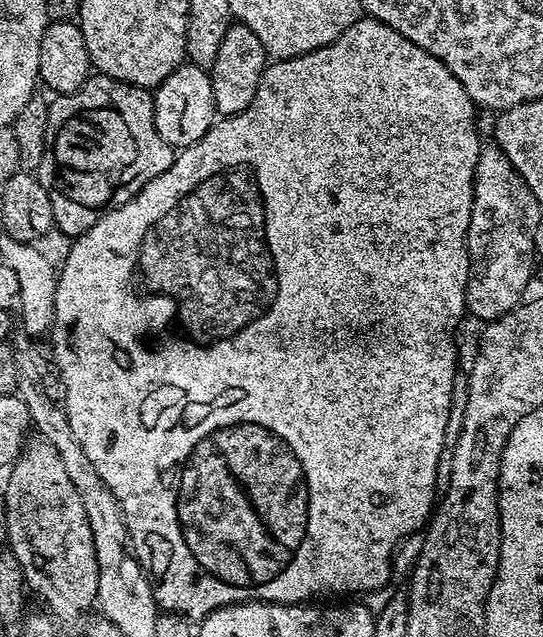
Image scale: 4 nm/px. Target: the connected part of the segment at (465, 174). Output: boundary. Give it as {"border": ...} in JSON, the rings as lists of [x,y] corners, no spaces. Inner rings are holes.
{"border":[[[361,16],[361,17],[360,17],[360,19],[359,19],[359,20],[357,20],[357,21],[356,21],[356,22],[355,22],[355,23],[354,23],[354,24],[353,24],[353,26],[351,26],[351,27],[350,27],[350,28],[346,28],[346,32],[342,32],[342,36],[338,36],[338,40],[334,40],[334,41],[333,41],[333,42],[331,42],[331,43],[330,43],[330,44],[326,44],[326,45],[325,45],[325,46],[323,46],[323,47],[322,47],[322,48],[318,48],[318,49],[317,49],[317,50],[311,50],[311,51],[310,51],[310,52],[306,52],[306,53],[305,53],[305,54],[303,54],[303,55],[302,55],[302,56],[298,56],[298,57],[297,57],[297,58],[281,58],[281,59],[279,59],[279,60],[276,60],[276,61],[273,61],[273,62],[272,62],[272,63],[271,63],[271,64],[269,64],[269,65],[267,65],[267,66],[265,66],[265,68],[264,68],[264,75],[263,75],[263,76],[262,76],[262,80],[261,80],[261,81],[260,81],[260,83],[259,83],[259,84],[258,84],[258,92],[254,92],[254,100],[253,100],[253,101],[252,101],[252,102],[251,102],[251,103],[250,103],[250,104],[249,104],[249,106],[248,106],[248,107],[246,107],[246,108],[245,108],[245,109],[244,109],[244,111],[243,111],[243,112],[241,112],[241,114],[229,114],[229,115],[227,115],[227,116],[224,116],[224,117],[221,117],[221,118],[220,118],[220,119],[219,119],[219,121],[217,121],[217,122],[216,122],[216,123],[215,123],[215,124],[214,124],[214,125],[213,125],[213,126],[211,126],[211,127],[210,127],[210,129],[208,129],[208,131],[207,131],[207,132],[206,132],[206,136],[202,136],[202,140],[198,140],[198,141],[197,141],[197,142],[196,142],[196,143],[194,143],[194,145],[192,145],[192,146],[186,146],[186,147],[183,147],[183,149],[181,149],[181,150],[180,150],[180,151],[179,151],[179,153],[177,153],[177,155],[176,155],[176,158],[175,158],[175,160],[174,160],[174,161],[172,161],[172,163],[171,163],[171,164],[170,164],[170,168],[166,168],[166,172],[162,172],[162,176],[158,176],[158,177],[157,177],[157,178],[155,178],[155,179],[154,179],[154,180],[150,180],[150,181],[149,181],[149,182],[147,182],[147,184],[146,184],[146,185],[144,185],[144,186],[143,186],[143,188],[142,188],[142,189],[141,189],[141,190],[140,190],[140,191],[138,191],[138,193],[136,193],[136,197],[135,197],[135,198],[131,198],[131,200],[130,200],[130,201],[129,201],[129,202],[127,202],[127,203],[126,203],[126,204],[122,204],[122,205],[121,205],[121,206],[120,206],[120,207],[118,207],[118,208],[117,208],[117,209],[116,209],[116,210],[110,210],[110,211],[108,211],[108,213],[107,213],[107,214],[104,214],[104,215],[102,215],[102,216],[101,216],[101,218],[100,218],[100,219],[99,219],[99,220],[98,220],[98,221],[96,221],[96,222],[95,222],[95,223],[94,223],[94,224],[93,224],[93,225],[92,225],[92,227],[90,227],[90,228],[89,228],[89,230],[88,230],[88,231],[87,231],[87,232],[86,232],[86,233],[84,233],[84,234],[77,234],[77,235],[75,235],[75,238],[74,238],[74,241],[73,241],[73,242],[76,242],[76,243],[74,243],[74,244],[73,244],[73,246],[72,246],[72,247],[70,247],[70,248],[69,248],[69,250],[68,250],[68,255],[66,255],[66,256],[65,256],[65,258],[64,258],[64,267],[63,267],[63,266],[62,266],[62,265],[61,265],[61,266],[60,266],[60,267],[59,267],[59,270],[58,270],[58,277],[57,277],[57,279],[56,279],[56,295],[55,295],[55,296],[54,296],[54,320],[53,320],[53,321],[52,321],[52,328],[51,328],[51,331],[50,331],[50,339],[51,339],[51,338],[52,338],[52,354],[53,354],[53,356],[54,356],[54,357],[56,357],[56,366],[57,366],[57,367],[56,367],[56,366],[55,366],[55,369],[56,369],[56,370],[57,370],[57,371],[58,371],[58,373],[59,373],[59,375],[60,375],[60,380],[61,380],[61,383],[62,383],[62,389],[63,389],[63,391],[64,391],[64,401],[63,401],[63,403],[62,403],[62,405],[63,405],[63,407],[64,407],[64,414],[65,414],[65,415],[66,415],[66,417],[67,417],[67,418],[68,418],[68,419],[69,419],[69,420],[70,420],[70,432],[74,432],[74,440],[78,440],[78,444],[82,444],[82,452],[86,452],[86,457],[88,457],[88,458],[89,458],[89,459],[90,459],[90,464],[94,464],[94,472],[98,472],[98,476],[102,476],[102,480],[106,480],[106,488],[110,488],[110,492],[114,492],[114,496],[115,496],[115,497],[116,497],[116,498],[117,498],[117,499],[118,499],[118,500],[119,500],[119,501],[120,501],[120,507],[121,507],[121,508],[122,508],[122,509],[124,509],[124,520],[125,520],[125,522],[127,522],[127,524],[128,524],[128,540],[129,540],[129,543],[130,543],[130,549],[131,549],[131,551],[132,551],[132,553],[133,553],[133,554],[135,554],[135,555],[136,555],[136,559],[137,559],[137,560],[138,560],[138,561],[140,561],[140,566],[141,566],[141,568],[143,568],[143,570],[144,570],[144,573],[145,573],[145,574],[147,574],[147,576],[148,576],[148,581],[149,581],[149,582],[151,582],[151,584],[152,584],[152,594],[153,594],[153,596],[154,596],[154,597],[155,597],[155,598],[156,598],[156,604],[157,604],[157,607],[159,607],[159,609],[160,609],[160,610],[161,610],[161,611],[164,611],[164,612],[171,612],[171,613],[173,613],[173,614],[182,614],[182,615],[184,615],[184,617],[185,617],[185,618],[187,618],[187,619],[189,619],[189,620],[199,620],[199,619],[202,619],[202,618],[204,618],[204,617],[206,617],[206,616],[207,616],[207,615],[208,615],[208,614],[209,614],[209,613],[210,613],[210,612],[214,612],[214,611],[215,611],[215,610],[217,610],[217,609],[218,609],[218,608],[222,608],[222,607],[223,607],[223,606],[230,606],[230,605],[233,605],[233,604],[235,604],[235,603],[237,603],[237,602],[282,602],[282,603],[285,603],[285,604],[304,604],[304,603],[307,603],[307,602],[308,602],[308,601],[309,601],[309,600],[320,600],[320,599],[316,599],[316,598],[320,598],[320,597],[322,597],[322,596],[323,596],[323,594],[348,594],[348,595],[344,595],[344,596],[360,596],[360,593],[362,593],[362,592],[363,592],[363,590],[376,590],[376,589],[378,589],[378,588],[379,588],[379,586],[384,586],[384,585],[386,585],[386,584],[387,584],[387,582],[388,582],[388,577],[390,577],[390,576],[391,576],[391,574],[392,574],[392,570],[391,570],[391,568],[390,568],[390,567],[388,567],[388,565],[390,565],[390,564],[391,564],[391,562],[392,562],[392,558],[391,558],[391,554],[392,554],[392,549],[394,549],[394,548],[395,548],[395,546],[396,546],[396,545],[398,545],[398,544],[399,544],[399,542],[400,542],[400,545],[401,545],[401,543],[403,543],[403,542],[404,542],[404,541],[405,541],[405,539],[407,539],[407,537],[408,537],[408,535],[409,535],[409,534],[415,534],[415,533],[417,533],[417,532],[418,532],[418,531],[421,531],[421,530],[422,530],[422,529],[423,529],[423,528],[424,528],[424,527],[425,527],[425,524],[426,524],[426,523],[427,523],[427,522],[428,522],[428,521],[429,521],[429,518],[430,518],[430,515],[431,515],[431,514],[432,514],[432,513],[433,513],[433,510],[434,510],[434,507],[435,507],[435,506],[436,506],[436,505],[437,505],[437,502],[438,502],[438,493],[437,493],[437,492],[436,492],[436,490],[435,490],[435,477],[436,477],[436,475],[437,475],[437,467],[438,467],[438,460],[439,460],[439,457],[440,457],[440,456],[441,456],[441,455],[442,455],[442,446],[443,446],[443,437],[444,437],[444,435],[445,435],[445,433],[446,433],[446,420],[447,420],[447,417],[448,417],[448,415],[449,415],[449,411],[450,411],[450,394],[451,394],[451,388],[452,388],[452,387],[453,387],[453,381],[454,381],[454,374],[455,374],[455,372],[456,372],[456,370],[457,370],[457,369],[458,369],[458,363],[456,363],[456,342],[455,342],[455,340],[454,340],[454,339],[452,339],[452,326],[456,326],[456,325],[458,325],[458,324],[459,324],[459,322],[460,322],[460,321],[462,321],[462,320],[463,320],[463,318],[466,318],[466,307],[465,307],[465,304],[464,304],[464,301],[465,301],[465,300],[466,300],[466,284],[467,284],[467,283],[468,283],[468,229],[469,229],[469,228],[470,228],[470,212],[471,212],[471,211],[472,211],[472,201],[473,201],[473,200],[474,200],[474,168],[475,168],[475,167],[476,167],[476,163],[477,163],[477,162],[478,162],[478,156],[479,156],[479,155],[480,155],[480,151],[481,151],[481,149],[482,149],[482,141],[481,141],[481,142],[480,142],[480,134],[479,134],[479,132],[478,132],[478,131],[476,131],[476,113],[478,113],[478,110],[477,110],[477,107],[476,107],[476,106],[475,106],[475,105],[474,105],[474,103],[473,103],[473,100],[472,100],[472,97],[470,97],[470,95],[469,95],[469,94],[468,94],[468,93],[467,93],[467,92],[466,92],[466,88],[462,88],[462,84],[461,84],[461,83],[460,83],[460,81],[459,81],[459,80],[457,80],[457,78],[456,78],[456,77],[455,77],[455,76],[453,76],[453,75],[452,75],[452,74],[451,74],[451,72],[450,72],[450,71],[449,71],[449,70],[447,70],[447,68],[446,68],[446,67],[445,67],[445,66],[444,66],[444,65],[443,65],[443,64],[442,64],[442,63],[441,63],[441,62],[440,62],[440,61],[439,61],[439,60],[437,60],[437,59],[436,59],[436,58],[435,58],[435,57],[434,57],[434,56],[430,56],[430,55],[429,55],[429,54],[428,54],[428,53],[427,53],[427,52],[425,52],[425,50],[423,50],[423,49],[422,49],[422,48],[418,48],[418,44],[414,44],[414,43],[413,43],[413,42],[411,42],[411,41],[410,41],[410,40],[406,40],[406,36],[402,36],[402,35],[401,35],[401,34],[399,34],[399,33],[398,33],[398,31],[396,31],[396,30],[395,30],[395,29],[394,29],[394,28],[390,28],[390,27],[389,27],[389,26],[387,26],[387,25],[386,25],[386,23],[384,23],[384,22],[379,22],[379,21],[378,21],[378,19],[376,19],[376,18],[369,18],[369,17],[367,17],[367,16]]]}

